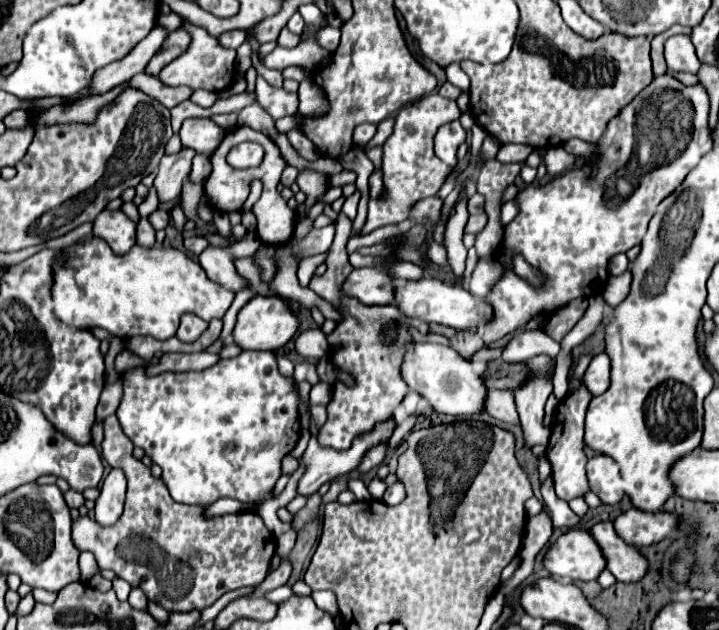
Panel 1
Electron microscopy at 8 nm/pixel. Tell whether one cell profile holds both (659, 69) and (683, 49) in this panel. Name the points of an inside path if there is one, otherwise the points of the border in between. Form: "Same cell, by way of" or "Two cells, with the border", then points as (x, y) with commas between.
Two cells, with the border (668, 73), (667, 63), (664, 55), (665, 44), (666, 41), (670, 39), (670, 37), (676, 36), (677, 34)

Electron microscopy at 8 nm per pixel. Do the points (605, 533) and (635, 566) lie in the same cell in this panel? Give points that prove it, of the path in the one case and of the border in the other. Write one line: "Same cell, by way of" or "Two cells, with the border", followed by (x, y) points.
Same cell, by way of (621, 548)

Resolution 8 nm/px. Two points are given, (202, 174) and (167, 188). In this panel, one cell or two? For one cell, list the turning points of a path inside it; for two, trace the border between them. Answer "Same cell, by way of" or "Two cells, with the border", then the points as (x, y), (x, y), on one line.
Two cells, with the border (187, 180), (191, 171), (193, 158), (197, 154)

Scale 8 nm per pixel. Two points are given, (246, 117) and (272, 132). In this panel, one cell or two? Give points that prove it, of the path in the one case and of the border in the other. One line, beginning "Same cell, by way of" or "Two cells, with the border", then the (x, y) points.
Same cell, by way of (261, 119)

